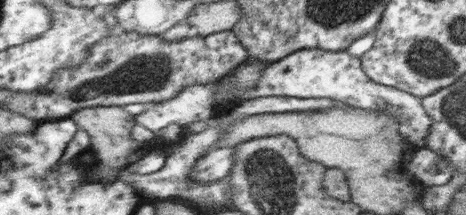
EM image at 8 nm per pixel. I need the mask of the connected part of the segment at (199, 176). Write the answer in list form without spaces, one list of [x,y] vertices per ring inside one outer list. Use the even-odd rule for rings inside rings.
[[[221,147],[209,150],[200,157],[190,171],[190,179],[199,183],[224,180],[235,167],[234,147]]]

